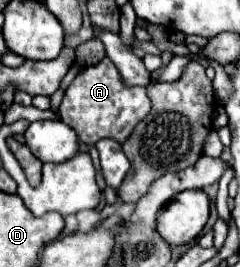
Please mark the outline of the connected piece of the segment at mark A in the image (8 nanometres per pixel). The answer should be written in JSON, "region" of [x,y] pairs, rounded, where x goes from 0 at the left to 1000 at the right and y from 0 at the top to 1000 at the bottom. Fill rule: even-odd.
{"region":[[[433,217],[392,247],[358,247],[350,270],[333,270],[300,300],[300,315],[267,345],[242,427],[258,457],[300,472],[325,517],[367,547],[392,547],[425,517],[458,517],[517,539],[542,517],[567,464],[625,419],[625,397],[633,390],[608,352],[608,330],[525,322],[467,225]]]}

